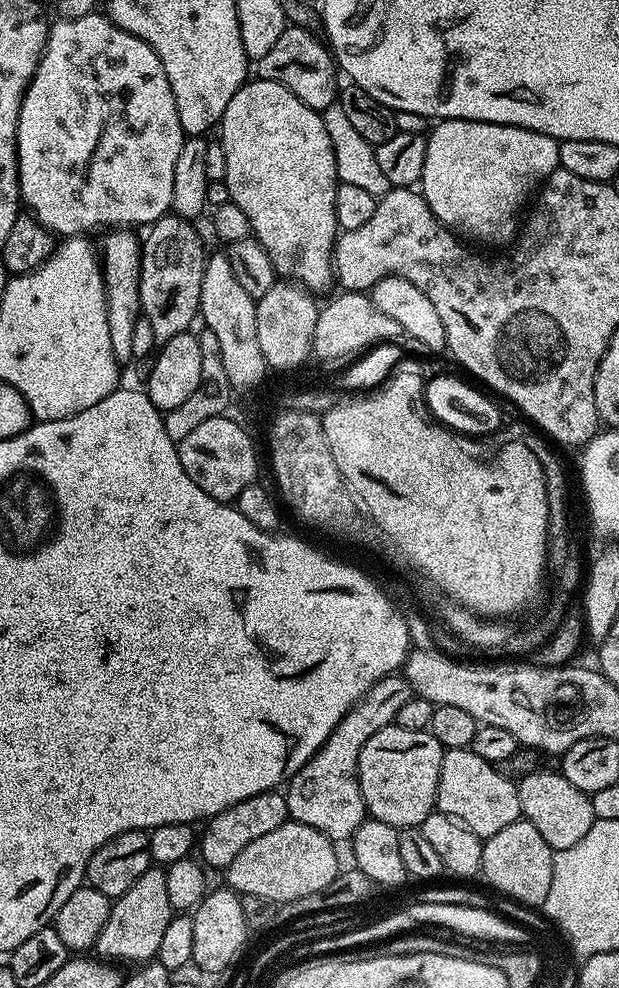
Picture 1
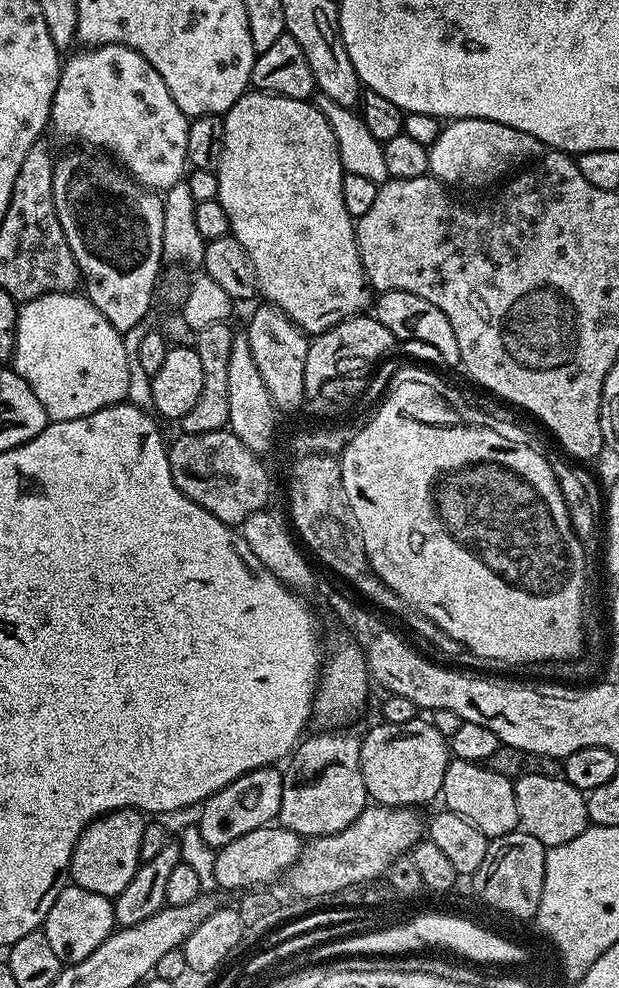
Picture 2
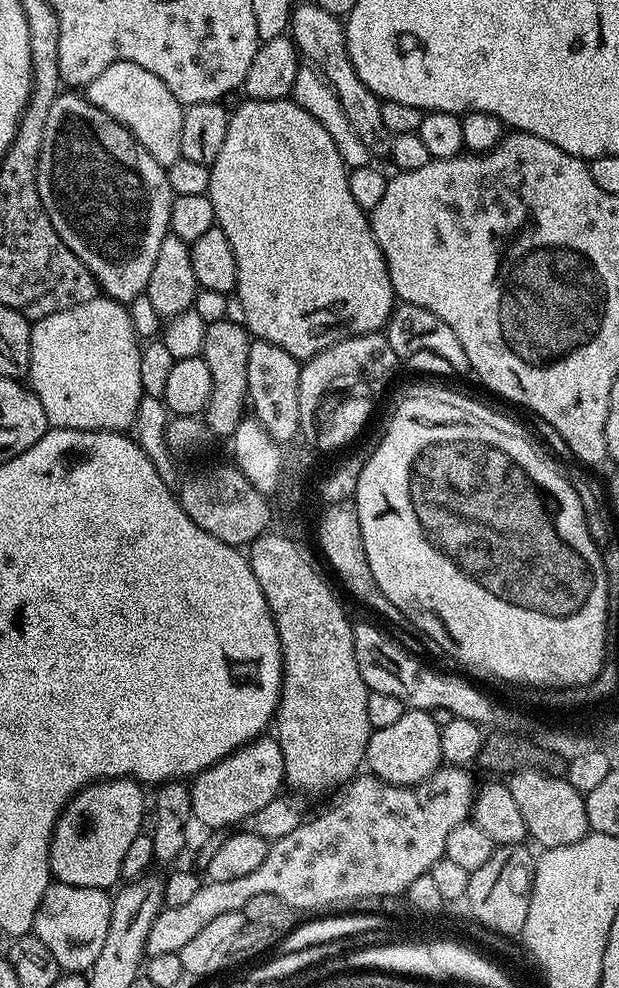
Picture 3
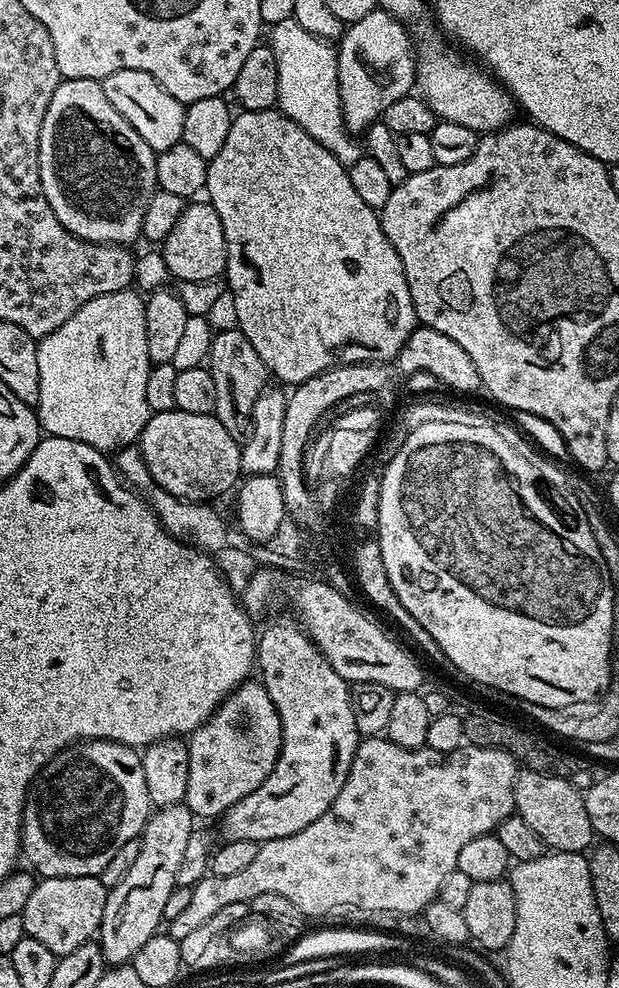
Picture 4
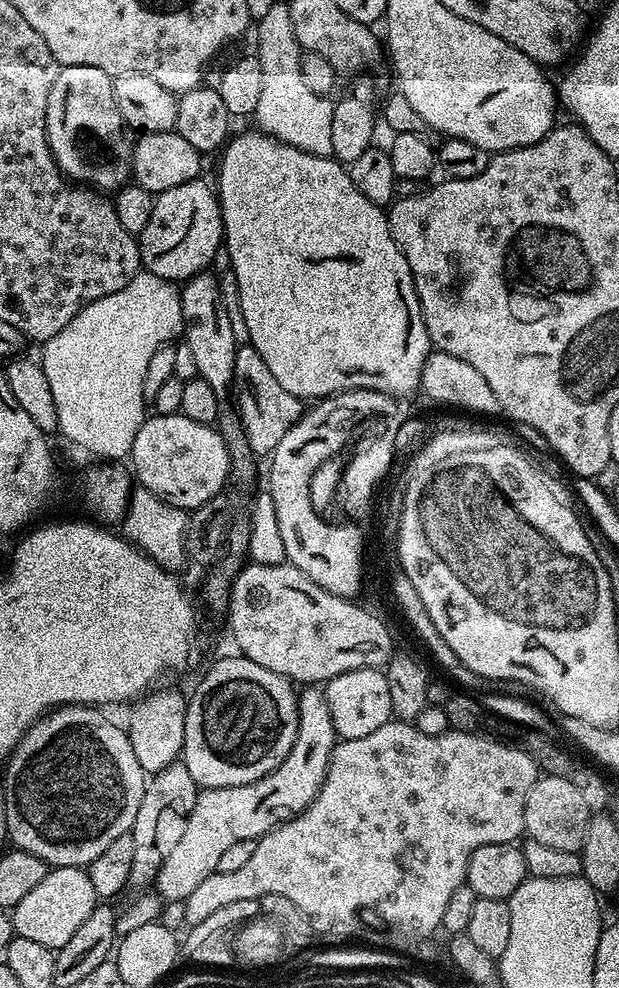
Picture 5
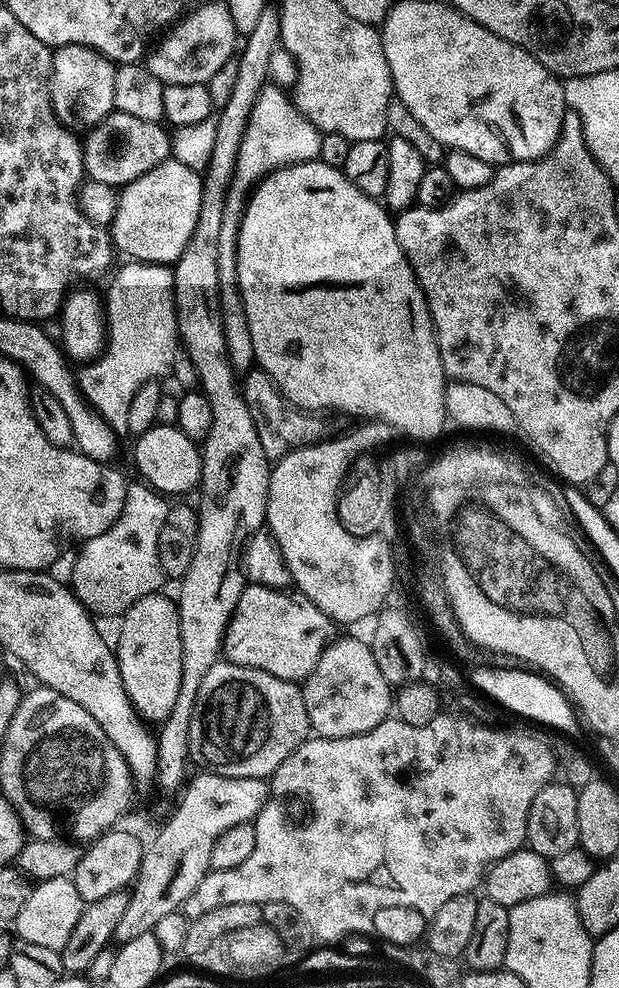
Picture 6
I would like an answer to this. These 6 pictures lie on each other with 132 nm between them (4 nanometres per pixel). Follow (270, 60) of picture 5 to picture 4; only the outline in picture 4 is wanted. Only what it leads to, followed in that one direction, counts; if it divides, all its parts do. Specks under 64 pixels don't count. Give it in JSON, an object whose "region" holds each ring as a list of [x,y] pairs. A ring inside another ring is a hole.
{"region":[[[293,19],[271,25],[270,32],[272,32],[270,47],[274,54],[274,62],[278,62],[276,103],[279,111],[283,112],[286,118],[298,122],[298,126],[302,126],[302,130],[306,130],[306,134],[310,134],[310,138],[314,138],[314,142],[326,146],[326,150],[330,150],[330,154],[334,154],[334,158],[338,158],[338,162],[342,162],[345,168],[354,166],[354,162],[358,162],[358,158],[362,154],[362,144],[353,133],[348,131],[342,114],[342,98],[338,90],[337,49],[333,45],[331,48],[328,45],[331,43],[325,37],[310,34],[310,30],[298,26],[298,22]]]}

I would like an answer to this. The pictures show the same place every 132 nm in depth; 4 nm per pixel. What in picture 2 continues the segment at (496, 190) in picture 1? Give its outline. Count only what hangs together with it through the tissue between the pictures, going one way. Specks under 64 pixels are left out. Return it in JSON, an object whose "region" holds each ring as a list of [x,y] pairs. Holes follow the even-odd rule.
{"region":[[[452,120],[441,127],[438,138],[428,149],[428,171],[441,184],[452,190],[488,188],[495,180],[503,181],[517,170],[539,160],[545,151],[546,145],[541,140],[522,130],[514,130],[514,126],[506,126],[502,122],[490,122],[489,120]]]}

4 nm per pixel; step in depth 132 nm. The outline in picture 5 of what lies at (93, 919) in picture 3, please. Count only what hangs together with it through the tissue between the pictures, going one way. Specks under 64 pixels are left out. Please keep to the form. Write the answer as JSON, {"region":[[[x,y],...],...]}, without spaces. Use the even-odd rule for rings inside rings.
{"region":[[[53,868],[11,909],[12,931],[22,938],[30,938],[41,946],[59,950],[70,942],[70,938],[78,931],[78,926],[90,918],[96,909],[98,897],[90,882],[87,871],[83,868]]]}

